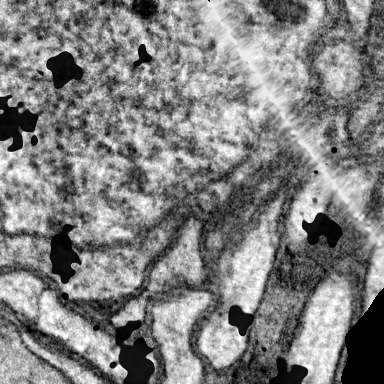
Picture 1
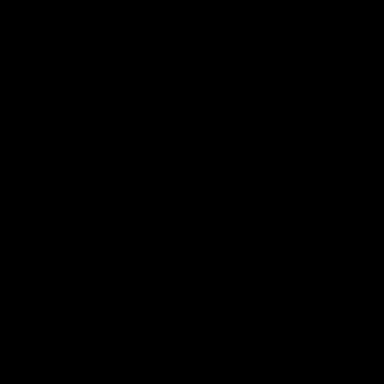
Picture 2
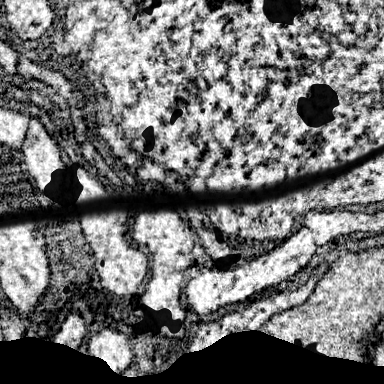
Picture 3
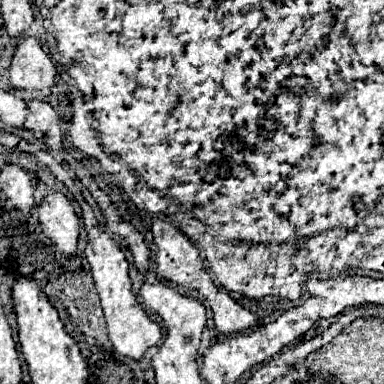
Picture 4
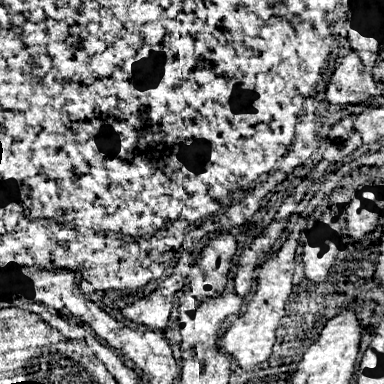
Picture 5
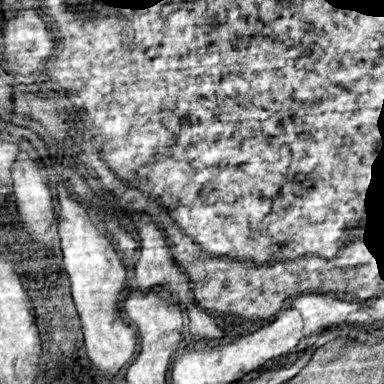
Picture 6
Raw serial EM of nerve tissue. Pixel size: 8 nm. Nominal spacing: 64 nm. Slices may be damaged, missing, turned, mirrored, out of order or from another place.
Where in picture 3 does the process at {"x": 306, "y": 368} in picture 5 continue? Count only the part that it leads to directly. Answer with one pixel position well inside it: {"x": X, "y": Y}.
{"x": 20, "y": 258}

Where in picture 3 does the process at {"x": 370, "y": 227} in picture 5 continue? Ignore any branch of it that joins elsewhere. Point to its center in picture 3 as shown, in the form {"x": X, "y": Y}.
{"x": 5, "y": 126}

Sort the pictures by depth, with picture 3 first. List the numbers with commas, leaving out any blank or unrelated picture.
3, 6, 1, 4, 5

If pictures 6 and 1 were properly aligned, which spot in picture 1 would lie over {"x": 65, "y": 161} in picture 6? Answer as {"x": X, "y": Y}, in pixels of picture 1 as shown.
{"x": 282, "y": 160}

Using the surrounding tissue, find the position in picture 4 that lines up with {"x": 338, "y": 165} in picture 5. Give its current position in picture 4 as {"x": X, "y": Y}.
{"x": 46, "y": 155}

